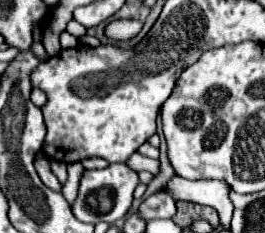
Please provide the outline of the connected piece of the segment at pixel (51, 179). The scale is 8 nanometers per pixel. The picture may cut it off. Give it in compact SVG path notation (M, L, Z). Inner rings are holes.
M48 163L38 165L36 171L38 171L38 175L40 175L40 179L42 179L42 183L44 183L46 187L50 187L50 189L54 189L54 191L60 191L60 189L62 189L62 185L60 185L58 179L54 177L54 173L52 173L52 169L50 169Z

